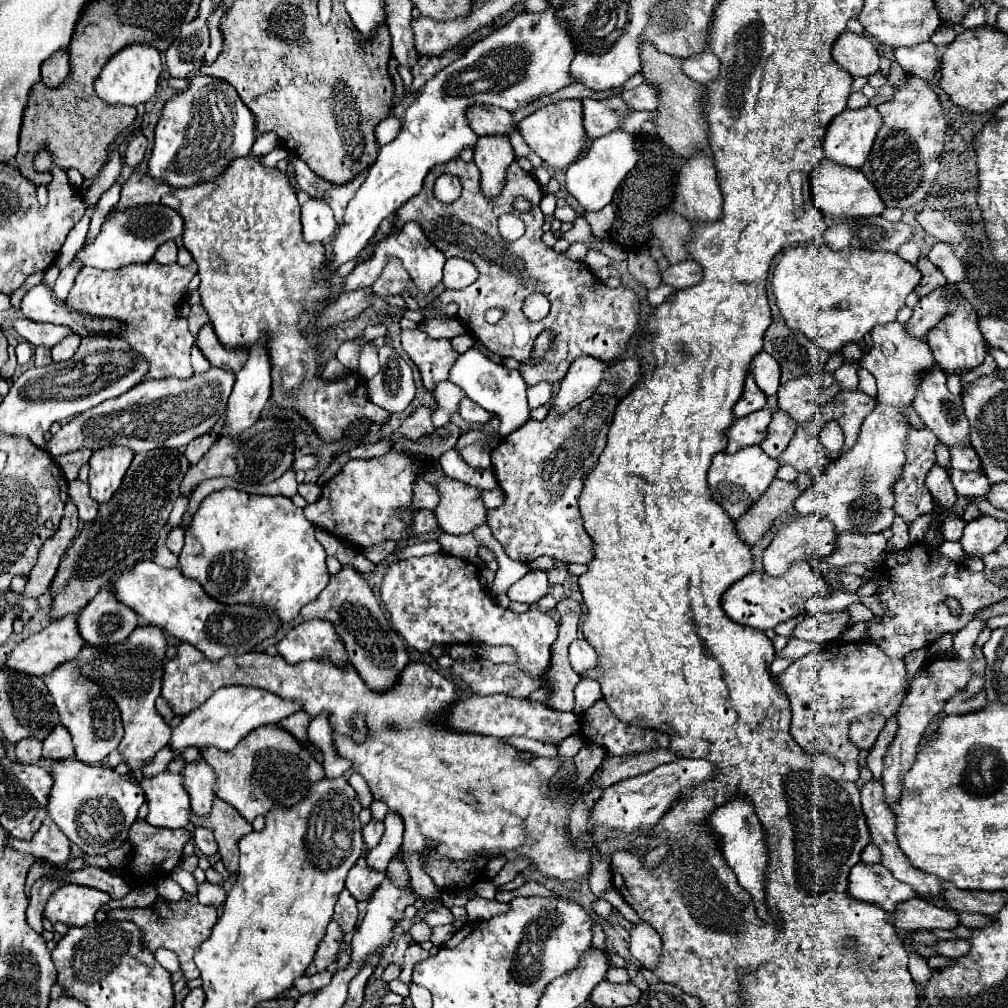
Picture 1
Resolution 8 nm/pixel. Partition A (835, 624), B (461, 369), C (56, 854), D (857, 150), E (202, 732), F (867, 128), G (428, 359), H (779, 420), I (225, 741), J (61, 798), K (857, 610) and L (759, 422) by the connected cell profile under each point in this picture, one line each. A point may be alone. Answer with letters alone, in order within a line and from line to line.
A
B
C
D F
E I
G
H
J
K
L

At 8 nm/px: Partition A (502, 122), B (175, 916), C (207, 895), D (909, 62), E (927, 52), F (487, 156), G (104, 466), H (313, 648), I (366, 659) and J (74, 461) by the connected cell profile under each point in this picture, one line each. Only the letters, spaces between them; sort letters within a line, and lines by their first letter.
A
B
C
D E
F
G
H
I
J

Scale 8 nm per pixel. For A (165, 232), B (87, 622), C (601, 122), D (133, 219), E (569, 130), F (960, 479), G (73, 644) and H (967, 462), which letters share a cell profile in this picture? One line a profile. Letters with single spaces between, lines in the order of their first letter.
A D
B
C
E
F
G
H

